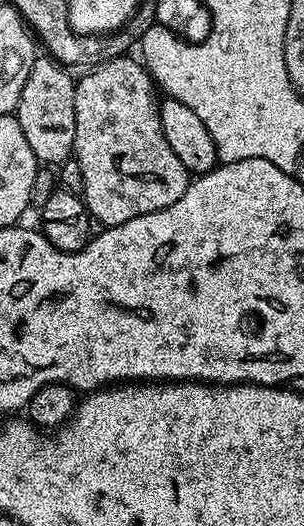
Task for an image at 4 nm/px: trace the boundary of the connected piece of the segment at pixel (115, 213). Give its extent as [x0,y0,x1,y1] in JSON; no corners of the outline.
[74,57,190,227]

